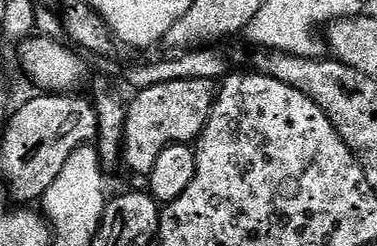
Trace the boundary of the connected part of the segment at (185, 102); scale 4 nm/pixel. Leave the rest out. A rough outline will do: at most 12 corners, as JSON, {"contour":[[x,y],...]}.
{"contour":[[218,84],[138,90],[125,113],[124,166],[147,177],[155,157],[196,144]]}

